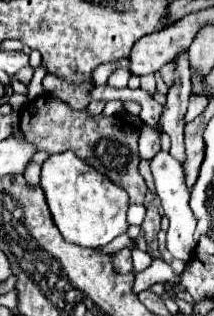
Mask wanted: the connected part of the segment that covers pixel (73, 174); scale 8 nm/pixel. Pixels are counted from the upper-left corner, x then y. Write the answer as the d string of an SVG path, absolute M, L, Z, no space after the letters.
M74 152L48 156L42 164L40 186L46 192L46 202L54 222L68 242L98 248L128 230L128 194L120 186L114 186L108 176L100 176L100 172L92 166L84 164L84 160L80 160Z

